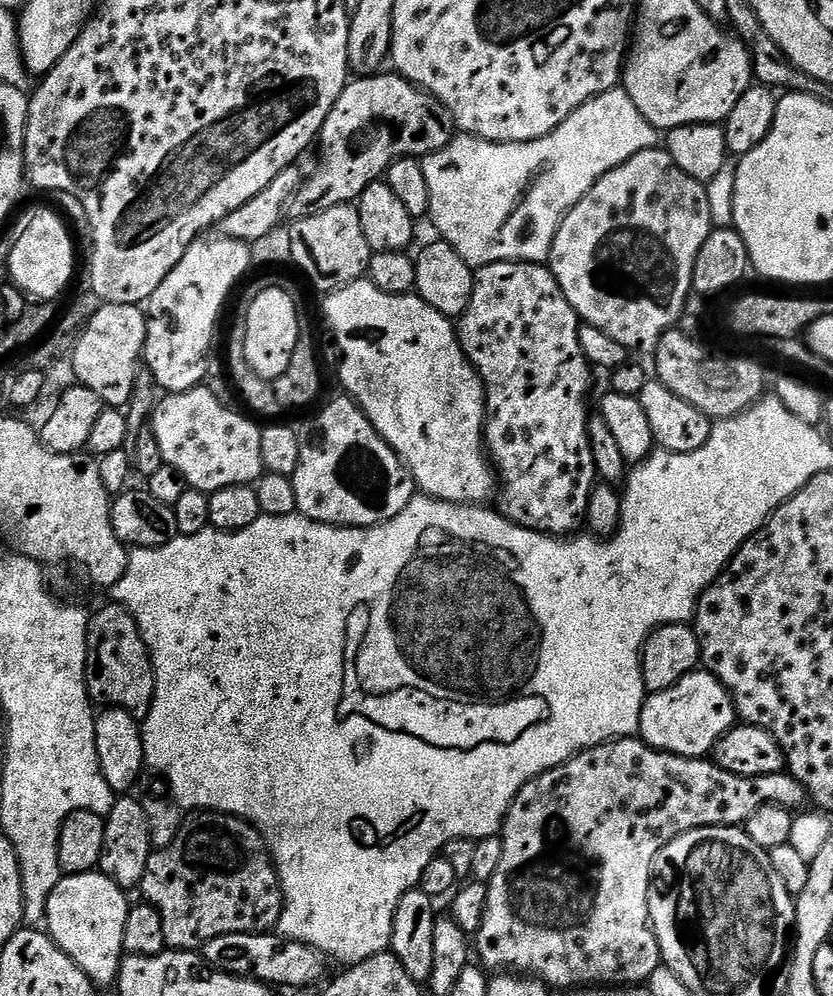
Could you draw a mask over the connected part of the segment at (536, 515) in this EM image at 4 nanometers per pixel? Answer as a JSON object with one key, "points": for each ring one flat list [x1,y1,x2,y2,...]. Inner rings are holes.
{"points":[[503,260,502,262,487,264,485,268,475,269,472,281,472,297,468,303,468,309,458,320,458,335,462,350,484,384,484,399,486,401,484,443,486,455,500,483,498,511,500,515,505,516,507,520,513,520,518,526,529,528,535,532,546,532,549,536,557,538,564,538,575,533,579,529,576,527,581,527,584,524,584,511,598,480,594,466,594,454,590,450,590,442,588,441,588,418,590,415,588,383,591,382,594,372,588,359,582,354,582,346,580,345,581,323,580,316,574,310,574,306,570,306,566,294,562,294,552,269,544,264,525,264,519,260]]}

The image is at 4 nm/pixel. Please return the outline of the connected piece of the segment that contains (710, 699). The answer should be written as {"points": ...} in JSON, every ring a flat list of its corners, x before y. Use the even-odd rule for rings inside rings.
{"points":[[697,670,674,682,674,686,653,692,645,699,640,711,638,736,648,747,659,752,704,758,737,720,732,695,721,686,720,679,707,670]]}

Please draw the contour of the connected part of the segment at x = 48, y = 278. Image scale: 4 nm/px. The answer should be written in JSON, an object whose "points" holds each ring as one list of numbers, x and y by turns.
{"points":[[56,212,34,213,8,252,11,283,33,300,59,301,59,296,67,290,72,280,75,268,76,252,72,249,72,236,63,218]]}

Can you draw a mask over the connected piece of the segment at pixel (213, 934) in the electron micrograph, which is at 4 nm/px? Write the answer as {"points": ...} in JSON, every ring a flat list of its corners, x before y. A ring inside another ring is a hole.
{"points":[[196,810,192,816,181,823,178,834,174,834,174,842,165,848,157,848,153,851,152,857,146,862,146,874,142,878,138,892,144,896,143,899,162,918,162,934,166,934,166,945,172,950,200,950,203,949,210,938,218,938,222,934,242,934,243,932,272,932,279,925,280,909,284,905,284,895,280,890,280,879,276,873,276,865,272,862,272,853,268,850,263,836,257,828,247,824,245,820,240,820,237,816,228,816,224,812,206,812]]}

